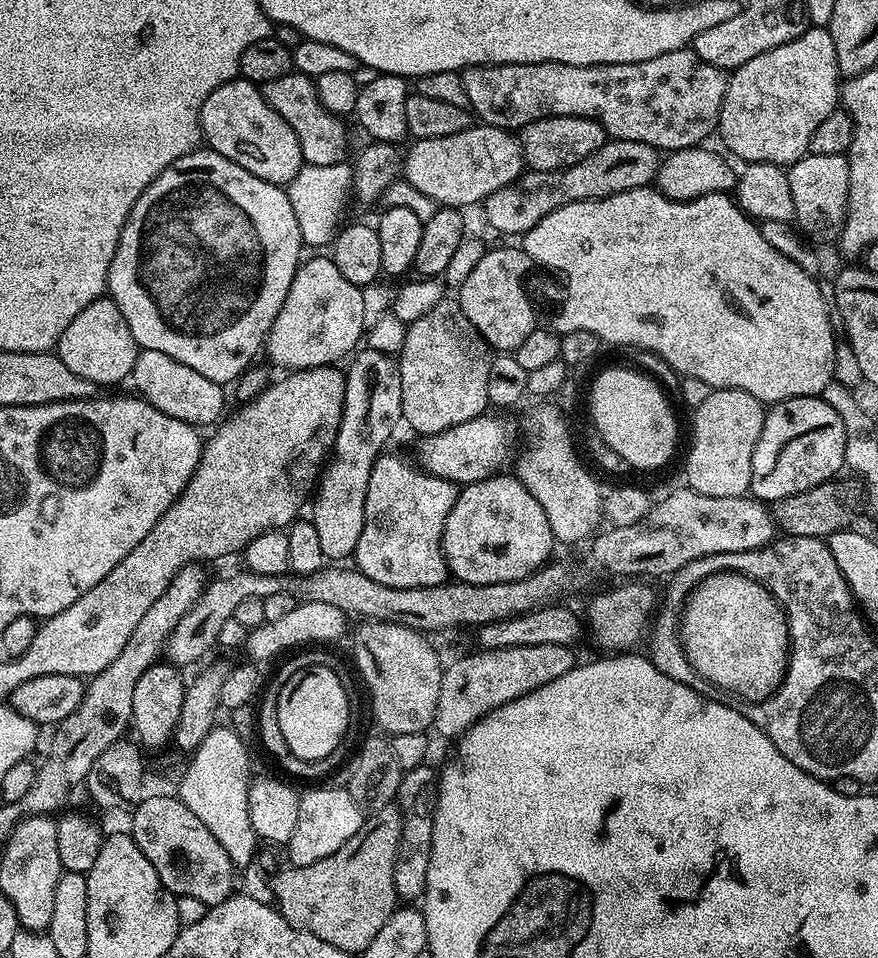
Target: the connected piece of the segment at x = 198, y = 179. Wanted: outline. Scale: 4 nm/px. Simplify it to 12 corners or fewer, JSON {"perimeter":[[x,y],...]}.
{"perimeter":[[211,150],[130,210],[106,292],[228,386],[302,263],[294,206]]}

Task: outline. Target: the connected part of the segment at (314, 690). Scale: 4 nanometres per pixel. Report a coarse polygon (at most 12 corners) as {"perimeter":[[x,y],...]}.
{"perimeter":[[314,665],[282,686],[278,723],[291,755],[345,743],[347,694]]}

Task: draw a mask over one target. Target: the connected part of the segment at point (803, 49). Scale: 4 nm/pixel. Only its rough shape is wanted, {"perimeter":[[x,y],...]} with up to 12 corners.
{"perimeter":[[809,27],[729,75],[718,137],[791,166],[842,100],[834,38]]}

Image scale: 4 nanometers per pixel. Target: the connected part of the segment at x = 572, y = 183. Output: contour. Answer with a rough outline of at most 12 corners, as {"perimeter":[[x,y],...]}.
{"perimeter":[[608,138],[582,162],[528,170],[482,201],[520,238],[570,202],[649,187],[661,153]]}

